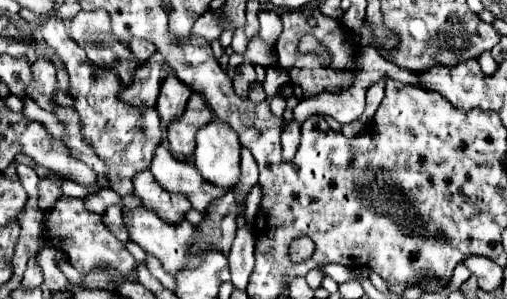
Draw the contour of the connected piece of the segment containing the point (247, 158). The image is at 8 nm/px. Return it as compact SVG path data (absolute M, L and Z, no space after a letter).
M243 148L241 150L241 182L237 182L239 190L245 190L245 194L249 194L249 190L257 184L259 178L259 170L257 170L257 162L253 158L253 154Z

